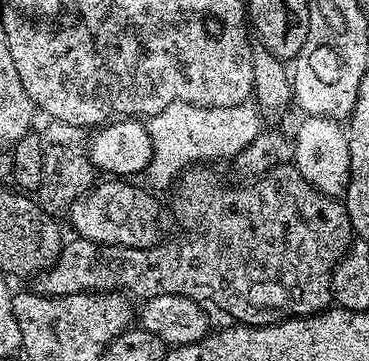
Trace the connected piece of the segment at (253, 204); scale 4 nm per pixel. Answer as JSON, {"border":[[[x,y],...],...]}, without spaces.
{"border":[[[280,161],[271,168],[267,174],[259,179],[248,182],[243,187],[222,187],[215,183],[215,175],[210,171],[211,167],[207,165],[196,165],[187,168],[182,175],[178,176],[175,191],[175,219],[181,226],[187,227],[187,232],[180,239],[167,239],[157,241],[151,247],[114,247],[108,243],[98,243],[88,239],[71,237],[64,242],[61,253],[55,259],[55,264],[47,267],[40,275],[34,276],[30,280],[29,287],[37,295],[76,295],[77,293],[102,293],[104,291],[117,291],[126,293],[128,296],[142,297],[143,299],[152,299],[158,295],[180,295],[197,299],[204,304],[216,307],[219,311],[224,311],[228,315],[228,320],[244,327],[268,327],[284,317],[298,317],[300,315],[316,315],[318,311],[325,311],[332,306],[331,298],[331,270],[335,268],[335,263],[347,252],[347,248],[353,242],[353,232],[349,213],[347,212],[346,202],[340,201],[333,196],[327,196],[319,192],[301,175],[298,169],[290,162]]]}

